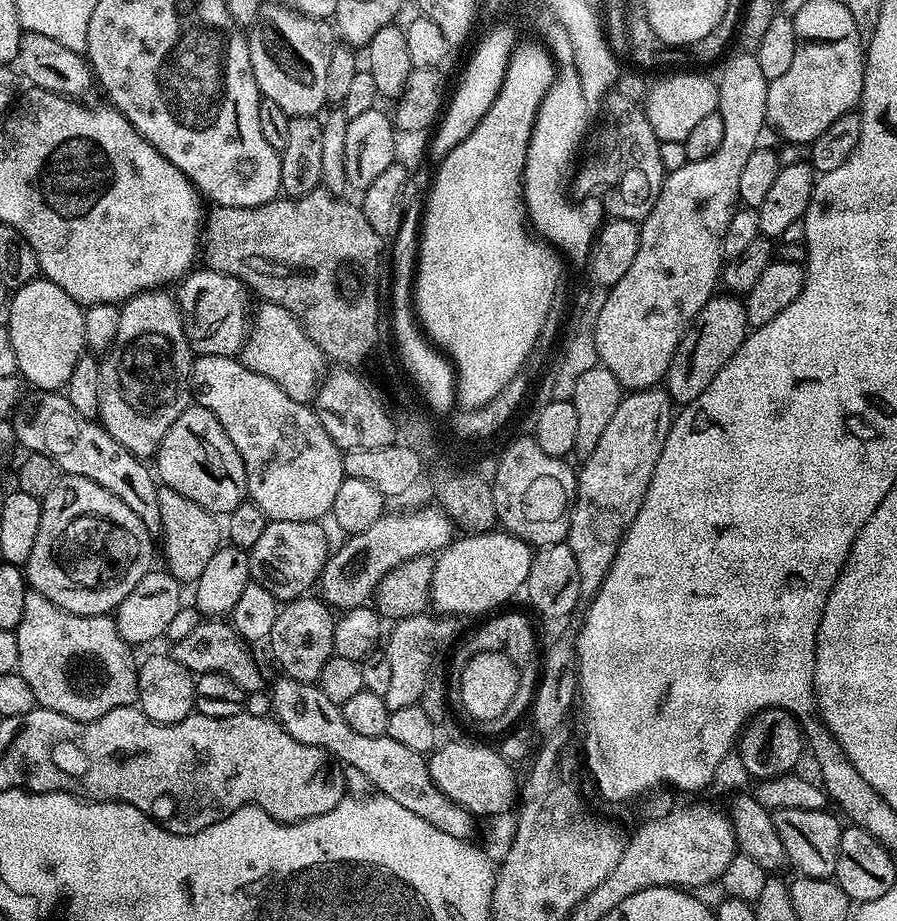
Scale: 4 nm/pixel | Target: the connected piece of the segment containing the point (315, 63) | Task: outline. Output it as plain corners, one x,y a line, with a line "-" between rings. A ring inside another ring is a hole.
278,2
265,3
247,38
250,66
254,70
261,97
278,102
290,118
319,117
330,100
328,71
332,50
338,40
333,25
283,8

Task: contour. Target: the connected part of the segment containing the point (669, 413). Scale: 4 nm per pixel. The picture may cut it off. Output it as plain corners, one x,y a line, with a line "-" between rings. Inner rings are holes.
651,386
629,391
614,418
610,418
606,430
602,430
598,446
587,453
584,469
579,469
566,542
570,550
574,550
574,558
578,558
578,574
582,577
585,597
595,596
602,586
618,546
646,498
654,466
658,466
673,419
674,405
668,397
667,387

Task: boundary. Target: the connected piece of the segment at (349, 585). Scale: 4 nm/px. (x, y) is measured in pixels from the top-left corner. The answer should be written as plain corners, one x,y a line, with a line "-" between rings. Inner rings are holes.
439,506
416,508
413,512
391,512
380,516
367,530
351,533
345,539
348,541
329,555
318,581
318,596
325,604
336,610
365,607
375,597
380,580
402,566
402,562
439,554
454,539
453,517

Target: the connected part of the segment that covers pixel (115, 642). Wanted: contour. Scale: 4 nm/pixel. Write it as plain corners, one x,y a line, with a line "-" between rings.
29,590
26,594
26,606
22,606
22,622
14,631
20,655
18,671
22,678
26,678
30,690
34,690
34,698
39,707
66,714
66,718
86,721
97,720
110,710
127,708
137,703
138,660
132,657
133,645
124,641
111,615
79,616
62,610
41,592

